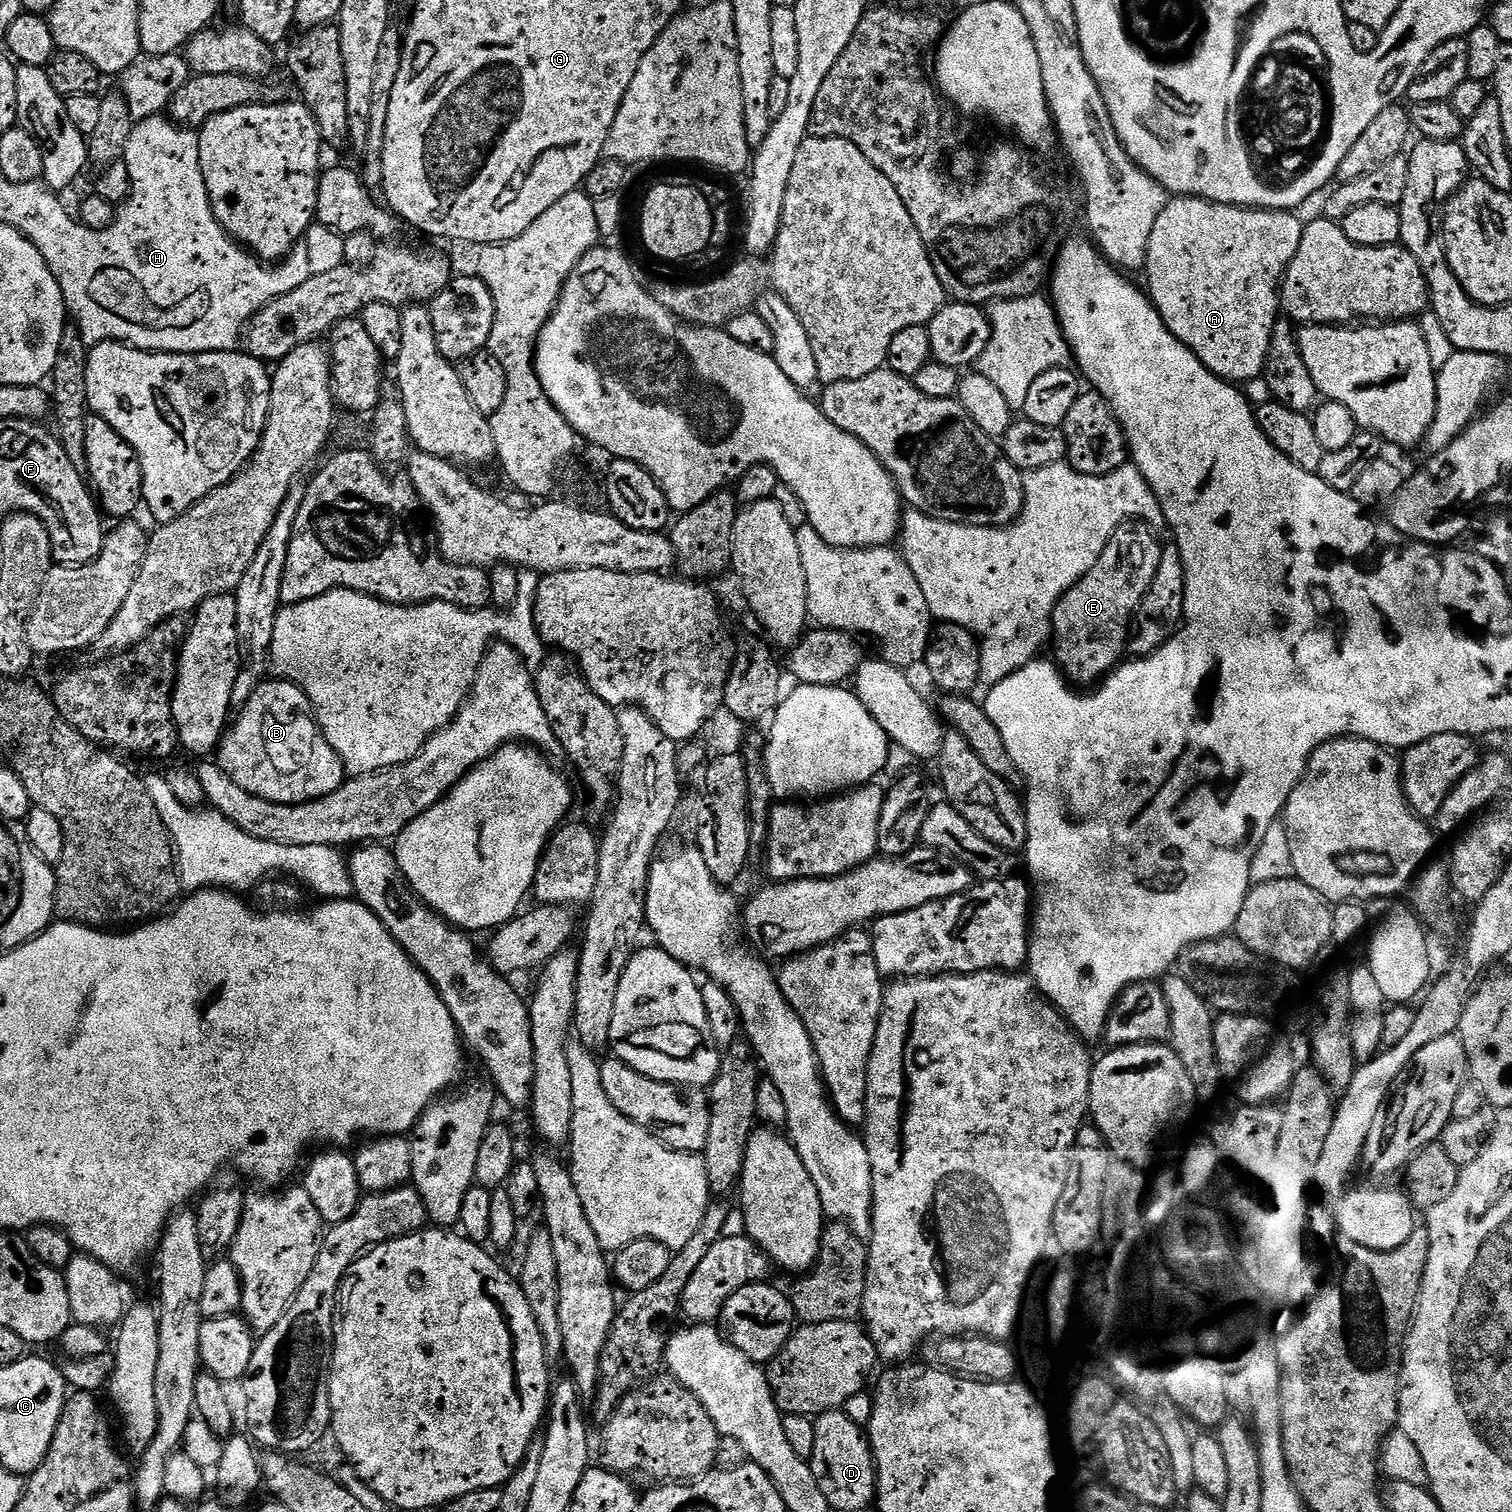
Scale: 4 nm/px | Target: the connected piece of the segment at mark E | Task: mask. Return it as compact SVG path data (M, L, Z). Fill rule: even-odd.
M1133 518L1121 522L1118 530L1114 530L1114 534L1108 539L1106 550L1102 550L1096 565L1077 584L1070 586L1070 590L1066 590L1066 594L1056 603L1056 608L1052 611L1051 639L1054 644L1056 640L1054 660L1073 685L1095 685L1125 659L1124 648L1126 652L1129 647L1128 628L1150 582L1154 582L1154 570L1158 570L1162 547L1161 541L1156 541L1151 526L1143 524L1142 521L1143 519Z

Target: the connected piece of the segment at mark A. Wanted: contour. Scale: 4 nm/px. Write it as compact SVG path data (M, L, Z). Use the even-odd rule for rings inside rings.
M1181 196L1169 199L1168 204L1158 214L1158 222L1154 222L1154 231L1150 233L1150 246L1148 247L1148 272L1147 295L1160 312L1164 324L1184 345L1192 351L1199 360L1208 367L1215 376L1229 382L1243 382L1253 380L1264 374L1266 358L1270 350L1270 338L1281 315L1280 307L1280 282L1284 272L1290 266L1294 254L1298 254L1298 246L1302 242L1304 224L1288 210L1253 210L1250 208L1237 208L1235 204L1218 204L1214 200L1202 200L1199 196Z

